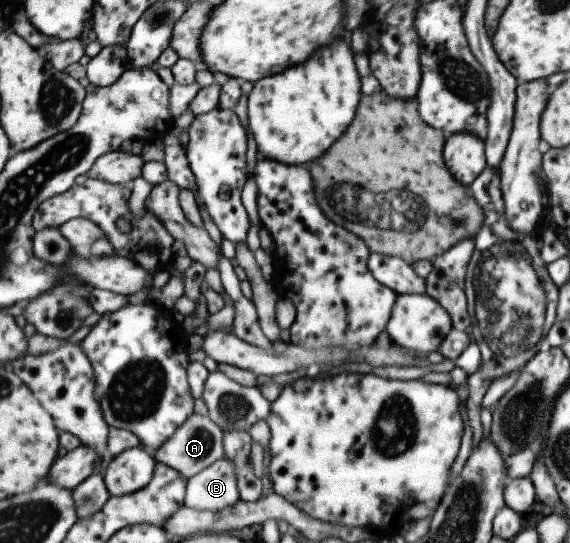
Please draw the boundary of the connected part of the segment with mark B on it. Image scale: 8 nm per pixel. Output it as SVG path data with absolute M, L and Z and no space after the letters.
M221 458L187 482L185 506L201 512L219 512L235 506L239 496L237 464Z

